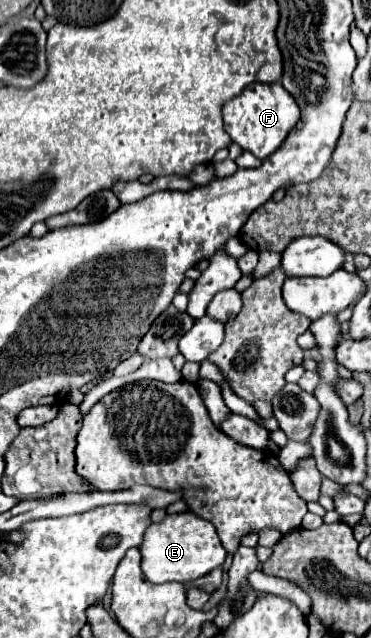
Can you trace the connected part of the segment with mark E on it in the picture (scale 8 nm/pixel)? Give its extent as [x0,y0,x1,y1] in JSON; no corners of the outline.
[139,511,227,583]

